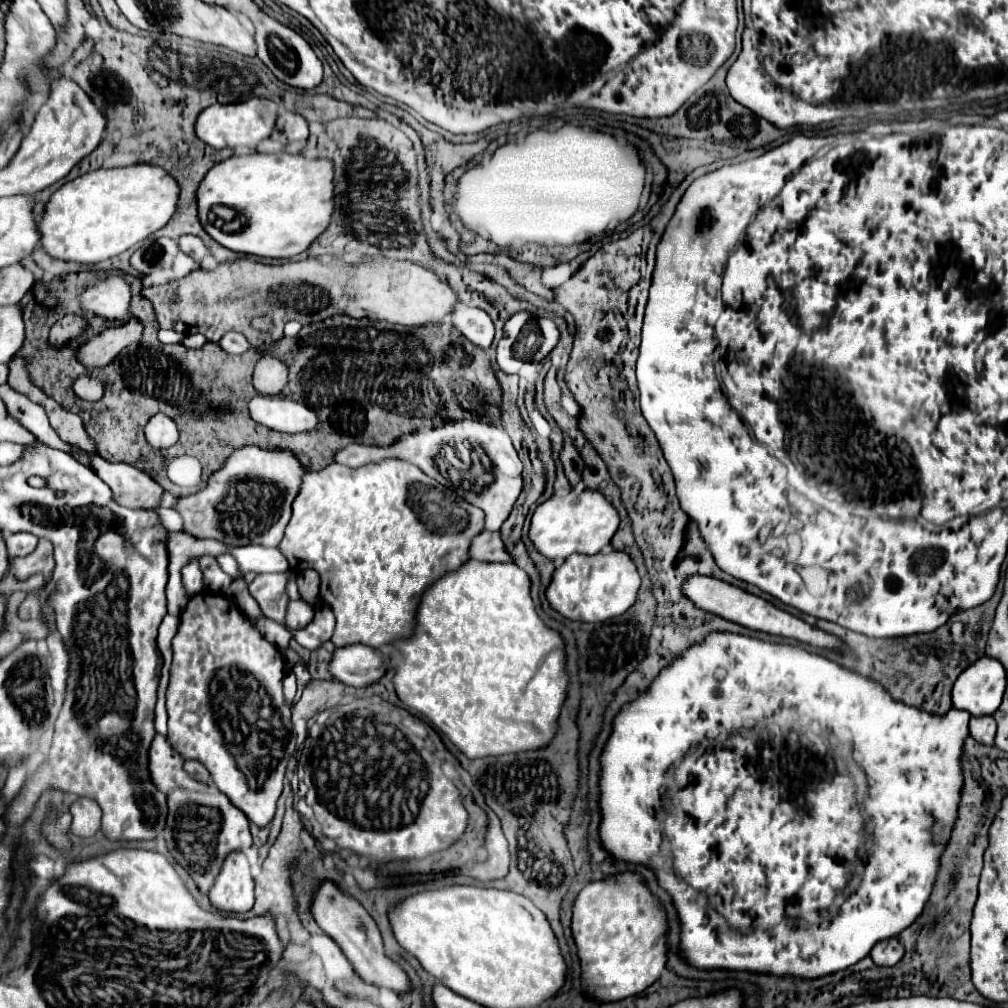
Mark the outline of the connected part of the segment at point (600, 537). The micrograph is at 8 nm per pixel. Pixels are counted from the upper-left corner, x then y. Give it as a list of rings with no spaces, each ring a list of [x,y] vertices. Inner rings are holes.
[[[583,490],[581,494],[569,492],[565,496],[551,496],[537,506],[531,518],[529,538],[537,550],[549,560],[569,558],[571,554],[597,554],[607,546],[619,528],[619,514],[615,506],[601,492]]]

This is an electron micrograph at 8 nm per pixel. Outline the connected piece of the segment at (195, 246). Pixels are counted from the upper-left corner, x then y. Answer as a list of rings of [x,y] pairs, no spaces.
[[[181,236],[181,238],[179,238],[179,248],[181,248],[185,254],[189,254],[191,258],[195,258],[199,264],[201,264],[201,260],[209,254],[205,242],[203,242],[201,238],[197,238],[197,236]]]

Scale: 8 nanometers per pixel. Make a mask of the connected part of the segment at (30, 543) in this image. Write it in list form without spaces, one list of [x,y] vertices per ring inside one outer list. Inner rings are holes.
[[[25,532],[9,534],[9,536],[5,536],[5,544],[7,544],[7,550],[11,556],[27,556],[35,550],[37,536],[25,534]]]

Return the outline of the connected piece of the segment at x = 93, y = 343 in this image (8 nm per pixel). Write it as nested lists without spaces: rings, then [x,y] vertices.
[[[131,318],[119,328],[107,328],[99,336],[91,338],[83,348],[79,348],[77,358],[89,366],[99,368],[113,362],[113,358],[129,344],[135,344],[141,340],[143,324],[137,318]]]

